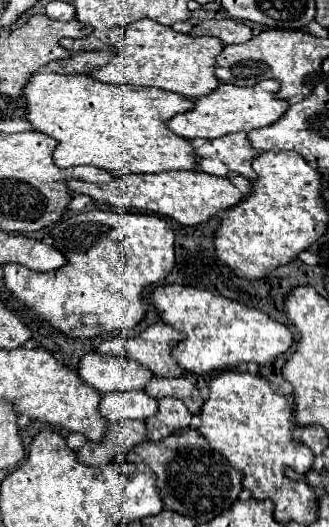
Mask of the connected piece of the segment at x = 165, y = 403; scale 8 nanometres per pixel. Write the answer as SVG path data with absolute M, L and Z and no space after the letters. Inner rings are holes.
M163 397L159 399L159 411L145 421L147 425L147 437L151 441L159 441L179 429L189 427L193 417L189 415L183 401L177 397Z

